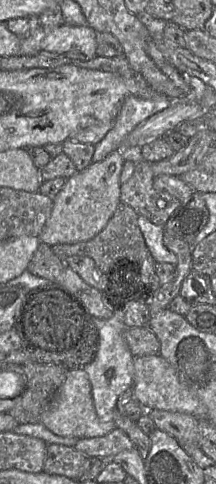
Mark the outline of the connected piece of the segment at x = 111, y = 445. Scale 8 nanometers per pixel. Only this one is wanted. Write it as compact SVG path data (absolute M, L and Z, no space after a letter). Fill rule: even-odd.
M118 427L104 436L81 438L74 446L74 448L89 457L108 460L116 454L134 447L135 445L129 436Z

